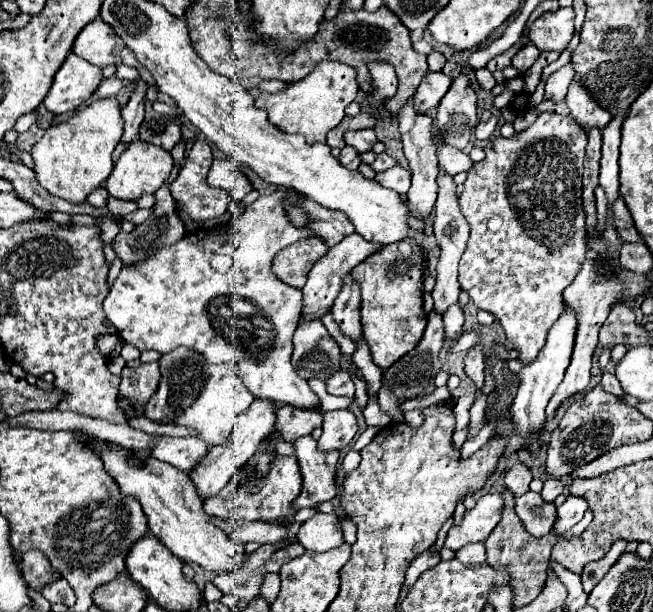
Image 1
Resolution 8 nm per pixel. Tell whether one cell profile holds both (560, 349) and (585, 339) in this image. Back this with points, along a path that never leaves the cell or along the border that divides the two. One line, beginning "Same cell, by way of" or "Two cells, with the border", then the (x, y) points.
Two cells, with the border (548, 420), (545, 409), (564, 379), (575, 346), (578, 317), (575, 309), (567, 307)

